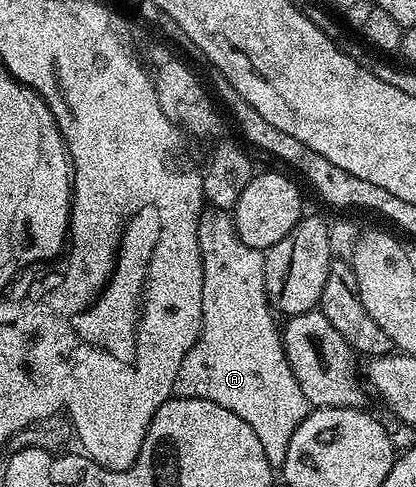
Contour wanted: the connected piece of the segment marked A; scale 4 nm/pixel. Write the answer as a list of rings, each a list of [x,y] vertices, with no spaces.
[[[203,207],[197,224],[204,289],[201,293],[202,332],[180,364],[174,394],[203,398],[236,412],[264,447],[271,466],[280,468],[288,456],[292,432],[312,409],[286,359],[286,347],[275,324],[264,280],[265,253],[248,247],[235,232],[231,211]]]

